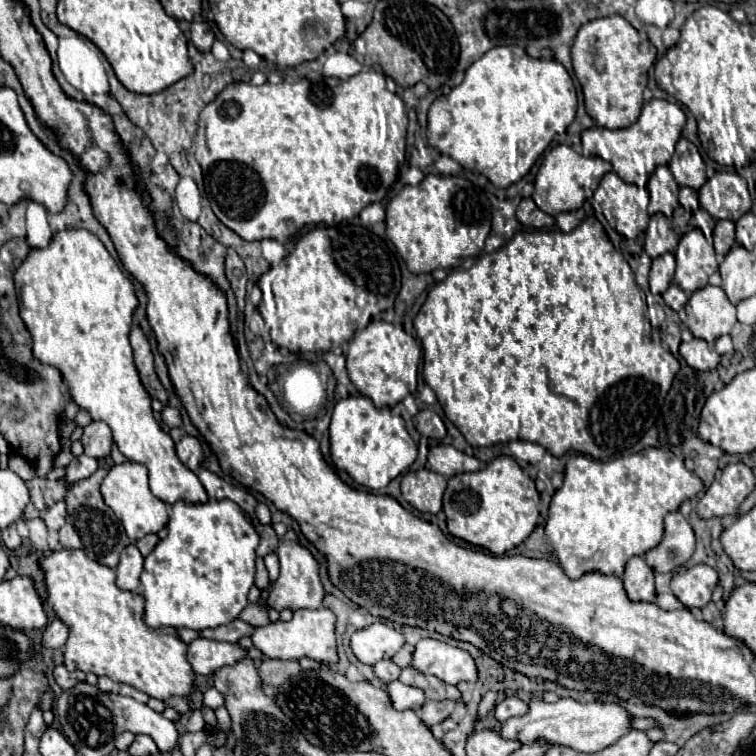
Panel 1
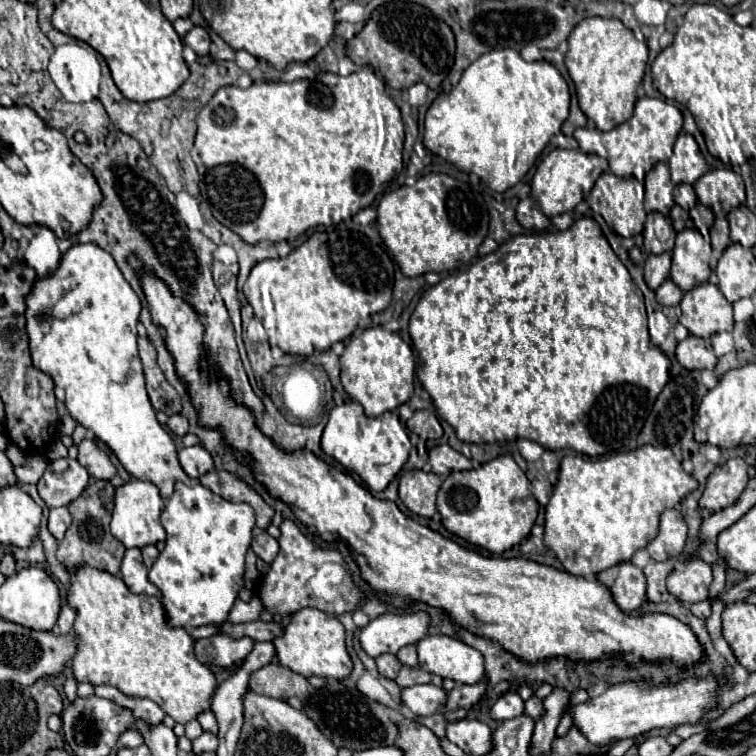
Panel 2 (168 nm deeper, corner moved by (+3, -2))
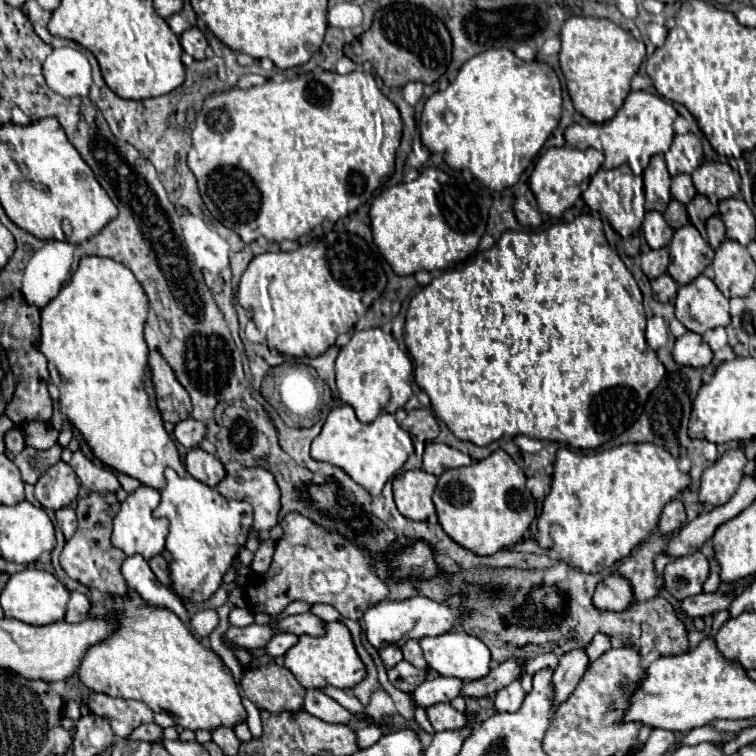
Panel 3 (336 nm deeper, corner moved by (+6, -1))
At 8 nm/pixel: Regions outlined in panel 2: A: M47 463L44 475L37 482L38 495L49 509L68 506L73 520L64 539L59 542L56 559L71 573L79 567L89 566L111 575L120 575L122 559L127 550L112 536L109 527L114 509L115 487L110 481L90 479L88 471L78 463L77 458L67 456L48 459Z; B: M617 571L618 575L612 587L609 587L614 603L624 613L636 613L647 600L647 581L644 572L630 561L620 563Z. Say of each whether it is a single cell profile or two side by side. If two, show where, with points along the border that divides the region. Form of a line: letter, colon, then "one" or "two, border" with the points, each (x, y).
A: two, border (90, 479), (80, 493), (69, 506)
B: one

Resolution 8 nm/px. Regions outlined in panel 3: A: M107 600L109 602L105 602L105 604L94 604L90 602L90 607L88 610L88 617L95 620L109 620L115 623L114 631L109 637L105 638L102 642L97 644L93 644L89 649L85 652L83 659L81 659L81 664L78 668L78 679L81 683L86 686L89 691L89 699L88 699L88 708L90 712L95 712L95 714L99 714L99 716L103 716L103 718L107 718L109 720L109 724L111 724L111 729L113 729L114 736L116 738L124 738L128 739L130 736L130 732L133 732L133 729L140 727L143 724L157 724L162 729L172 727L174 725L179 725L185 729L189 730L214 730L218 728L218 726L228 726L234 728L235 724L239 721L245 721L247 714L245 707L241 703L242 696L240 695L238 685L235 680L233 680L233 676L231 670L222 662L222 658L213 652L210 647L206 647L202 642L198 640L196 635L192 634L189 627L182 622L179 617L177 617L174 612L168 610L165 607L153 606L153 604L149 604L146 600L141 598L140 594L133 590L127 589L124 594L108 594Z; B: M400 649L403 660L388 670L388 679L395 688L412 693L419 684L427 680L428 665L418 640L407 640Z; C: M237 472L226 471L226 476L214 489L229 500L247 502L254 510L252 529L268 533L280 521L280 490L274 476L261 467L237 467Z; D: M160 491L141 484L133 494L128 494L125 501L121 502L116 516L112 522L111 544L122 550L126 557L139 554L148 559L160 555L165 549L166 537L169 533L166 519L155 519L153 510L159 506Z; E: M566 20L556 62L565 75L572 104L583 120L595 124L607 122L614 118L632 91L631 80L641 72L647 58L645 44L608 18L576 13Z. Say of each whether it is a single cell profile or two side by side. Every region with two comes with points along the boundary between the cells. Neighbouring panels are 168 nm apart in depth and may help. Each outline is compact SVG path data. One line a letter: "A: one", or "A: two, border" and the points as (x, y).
A: two, border (90, 691), (103, 691), (117, 697), (139, 699), (154, 711), (164, 711), (174, 724)
B: two, border (403, 659), (416, 667), (428, 670)
C: one
D: one
E: one

